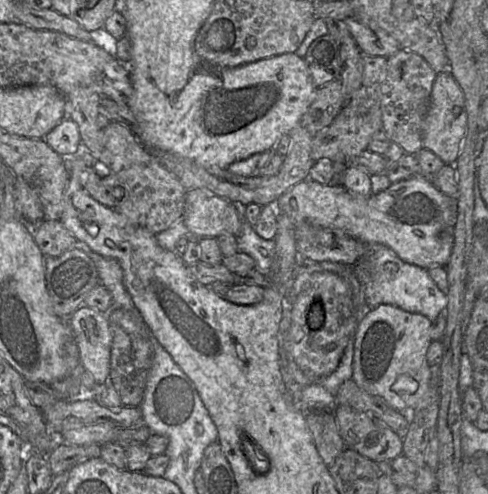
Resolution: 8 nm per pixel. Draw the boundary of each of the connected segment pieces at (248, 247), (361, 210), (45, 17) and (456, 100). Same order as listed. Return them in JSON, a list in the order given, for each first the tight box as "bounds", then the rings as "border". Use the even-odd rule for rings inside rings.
[{"bounds":[236,219,275,277],"border":[[[243,219],[239,234],[236,236],[238,251],[254,259],[256,270],[268,277],[275,255],[275,241],[264,240],[256,234],[253,226]]]},{"bounds":[277,175,457,269],"border":[[[414,175],[369,197],[352,195],[343,185],[324,186],[307,179],[279,197],[277,208],[290,218],[294,226],[298,223],[308,223],[321,228],[340,230],[365,245],[385,245],[402,261],[423,269],[446,267],[454,244],[453,228],[457,218],[457,199],[444,195],[434,186],[431,179],[424,175]]]},{"bounds":[15,3,92,41],"border":[[[25,3],[15,7],[16,22],[37,30],[48,30],[65,34],[80,41],[92,41],[90,32],[81,27],[71,17],[66,17],[52,9],[33,9]]]},{"bounds":[423,73,467,165],"border":[[[439,73],[432,87],[429,109],[423,122],[423,149],[431,151],[445,165],[453,165],[462,151],[466,130],[467,114],[463,92],[451,73]]]}]

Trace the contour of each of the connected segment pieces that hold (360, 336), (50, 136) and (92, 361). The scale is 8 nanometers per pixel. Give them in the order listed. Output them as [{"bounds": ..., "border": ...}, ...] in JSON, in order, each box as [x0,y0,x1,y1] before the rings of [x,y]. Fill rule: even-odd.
[{"bounds":[353,304,433,411],"border":[[[380,304],[368,310],[358,323],[354,336],[353,381],[367,393],[384,399],[396,411],[414,411],[431,387],[433,369],[426,360],[432,342],[431,324],[426,316],[393,305]],[[402,376],[409,376],[418,383],[414,393],[397,393],[392,390],[394,383]]]},{"bounds":[44,116,82,157],"border":[[[67,116],[45,135],[44,140],[62,157],[73,156],[82,151],[79,127]]]},{"bounds":[67,305,112,384],"border":[[[82,305],[67,319],[69,329],[79,349],[80,363],[96,384],[105,383],[110,373],[112,333],[106,314]]]}]

